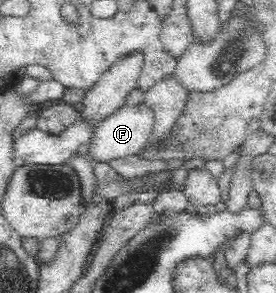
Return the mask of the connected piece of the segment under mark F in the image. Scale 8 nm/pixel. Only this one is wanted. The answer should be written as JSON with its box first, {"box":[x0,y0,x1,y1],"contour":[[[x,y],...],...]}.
{"box":[84,103,153,165],"contour":[[[140,103],[138,105],[120,107],[118,111],[115,111],[107,117],[97,123],[94,131],[92,131],[92,137],[88,139],[88,153],[84,155],[86,162],[90,165],[96,165],[98,163],[107,164],[108,161],[114,161],[114,159],[122,159],[129,155],[138,155],[142,151],[148,136],[152,133],[153,115],[150,108]]]}

